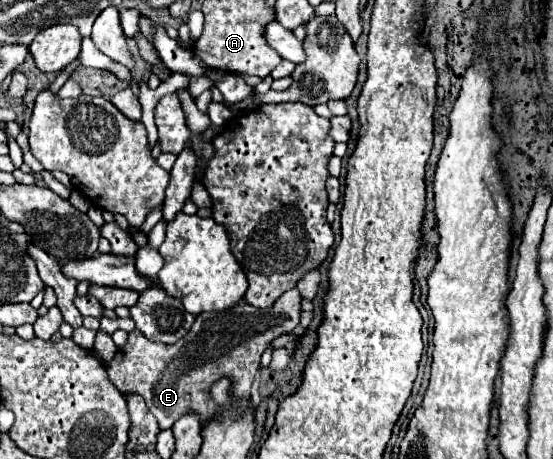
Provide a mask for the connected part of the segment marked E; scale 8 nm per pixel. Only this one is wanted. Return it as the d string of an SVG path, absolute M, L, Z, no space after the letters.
M293 288L287 290L267 312L251 308L243 300L227 312L203 312L193 322L191 332L173 346L151 342L139 330L133 330L129 332L127 344L115 352L113 360L107 362L105 368L121 394L143 396L161 430L173 428L175 420L187 412L199 414L201 426L205 426L217 410L217 402L211 400L211 386L219 378L231 380L231 404L241 408L247 406L261 354L277 336L299 328L301 300L301 292Z

